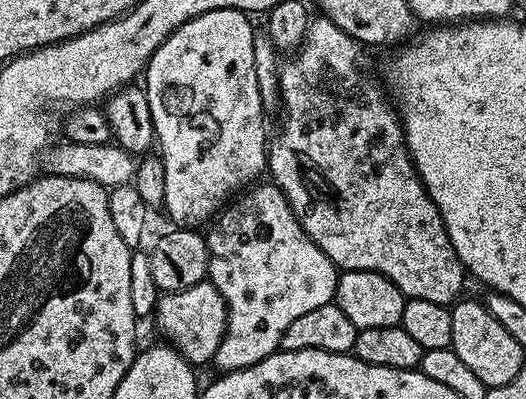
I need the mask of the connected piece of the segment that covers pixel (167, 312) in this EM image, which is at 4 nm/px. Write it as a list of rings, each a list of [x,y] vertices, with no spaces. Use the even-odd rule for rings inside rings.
[[[208,282],[187,286],[187,290],[164,293],[156,304],[156,318],[160,339],[168,342],[188,364],[194,366],[208,365],[212,361],[227,330],[227,306],[223,294]]]

